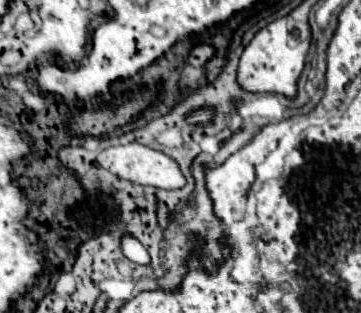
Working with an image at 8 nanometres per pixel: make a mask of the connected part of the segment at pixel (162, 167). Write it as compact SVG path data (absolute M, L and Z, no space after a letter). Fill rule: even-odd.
M129 142L129 144L123 144L123 146L111 146L111 148L105 148L99 156L97 156L97 162L107 168L109 172L125 178L125 180L131 180L131 182L137 182L137 184L151 184L151 186L157 186L157 188L165 188L165 190L175 190L175 188L183 188L185 186L185 176L183 172L179 170L177 162L159 152L159 150L153 150L149 146L143 146L139 142Z

